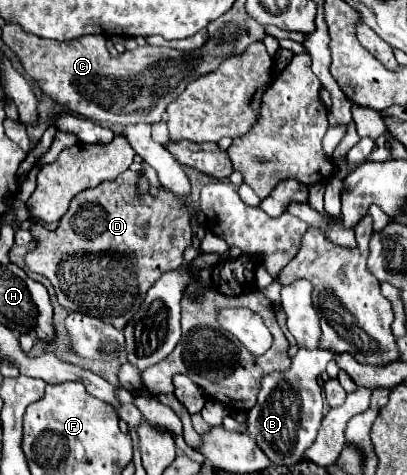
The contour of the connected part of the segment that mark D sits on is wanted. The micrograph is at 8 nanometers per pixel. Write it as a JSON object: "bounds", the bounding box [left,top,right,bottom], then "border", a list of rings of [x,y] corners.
{"bounds":[24,171,192,329],"border":[[[126,171],[116,181],[106,181],[96,189],[78,193],[60,219],[56,231],[48,231],[40,223],[30,229],[40,245],[24,259],[30,271],[50,279],[56,289],[58,303],[64,309],[106,319],[116,329],[124,329],[126,323],[136,315],[146,291],[160,279],[164,271],[176,269],[184,263],[184,249],[192,245],[190,217],[168,193],[160,193],[156,197],[150,193],[138,193],[138,181],[142,175],[144,173]]]}

